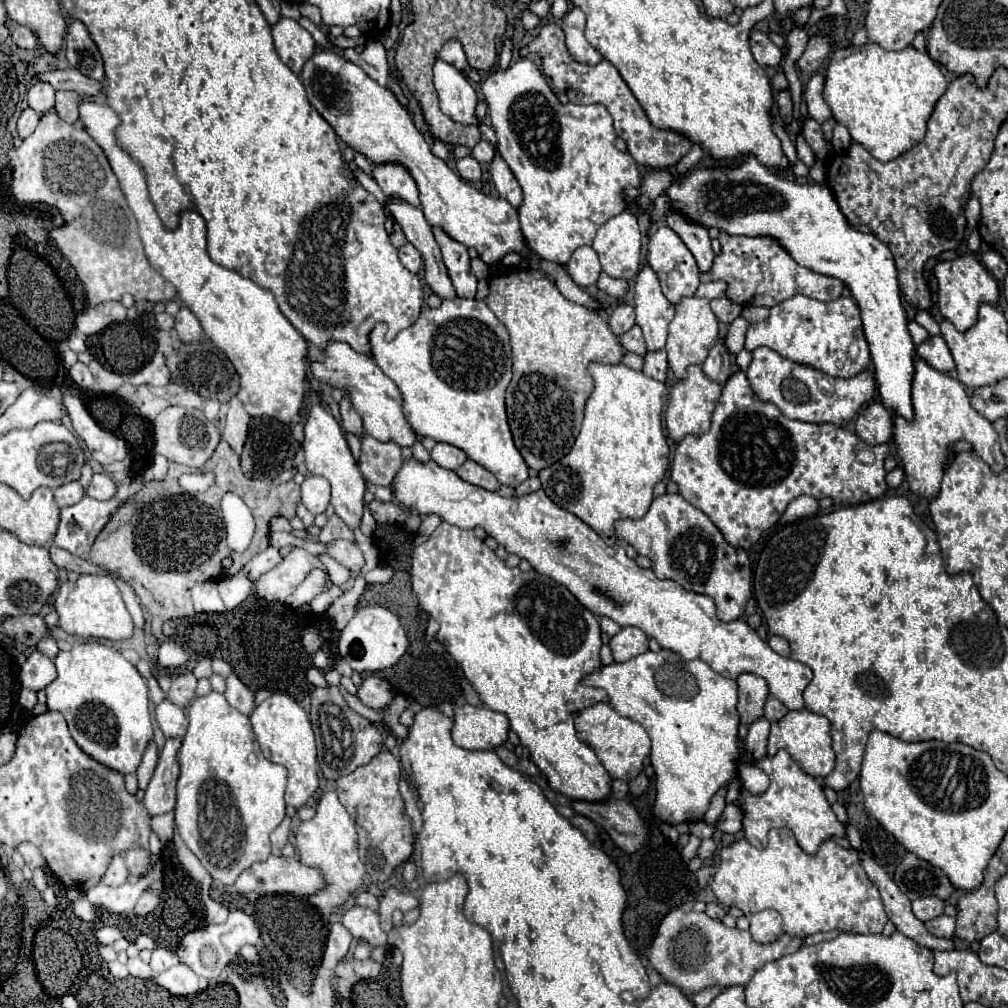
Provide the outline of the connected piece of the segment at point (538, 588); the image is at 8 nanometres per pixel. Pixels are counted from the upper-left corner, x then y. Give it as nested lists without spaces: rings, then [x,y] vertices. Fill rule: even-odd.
[[[440,523],[426,543],[414,547],[410,585],[424,613],[440,625],[436,639],[442,639],[444,649],[462,667],[482,703],[508,717],[510,729],[530,749],[532,761],[546,775],[550,787],[570,799],[606,799],[612,779],[596,753],[576,737],[572,721],[572,713],[578,709],[600,701],[608,703],[606,691],[580,683],[590,671],[602,665],[598,655],[602,647],[598,617],[578,603],[564,585],[534,569],[524,573],[518,567],[506,567],[474,531],[464,531],[450,523]]]

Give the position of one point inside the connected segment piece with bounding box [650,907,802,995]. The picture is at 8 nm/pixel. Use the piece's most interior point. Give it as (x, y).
(692, 951)

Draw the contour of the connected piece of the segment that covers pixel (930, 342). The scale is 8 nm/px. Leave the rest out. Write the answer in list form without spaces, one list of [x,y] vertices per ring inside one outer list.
[[[938,335],[938,337],[928,337],[920,347],[918,347],[918,357],[922,361],[926,361],[928,365],[932,365],[934,369],[942,371],[942,373],[950,373],[956,369],[956,363],[952,359],[952,353],[946,345],[946,341]]]

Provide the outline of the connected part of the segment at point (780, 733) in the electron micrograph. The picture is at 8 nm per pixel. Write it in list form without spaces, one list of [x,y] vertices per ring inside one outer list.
[[[808,709],[790,711],[784,719],[780,719],[778,723],[772,723],[772,731],[768,739],[768,755],[774,755],[778,749],[786,749],[788,755],[796,761],[796,765],[816,779],[826,777],[836,765],[836,755],[834,755],[832,737],[830,737],[830,721]]]

